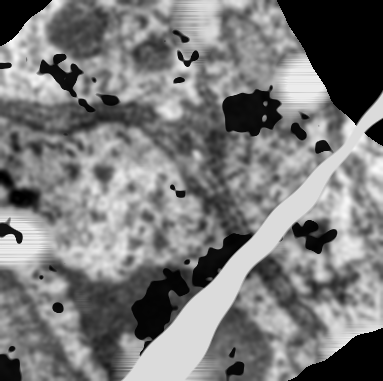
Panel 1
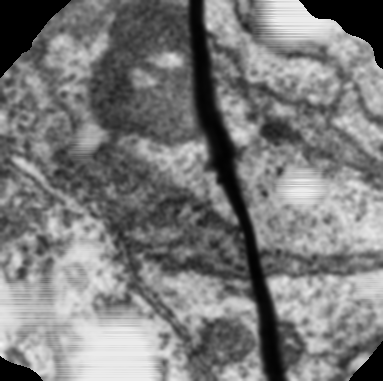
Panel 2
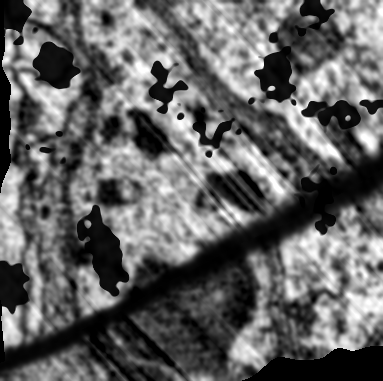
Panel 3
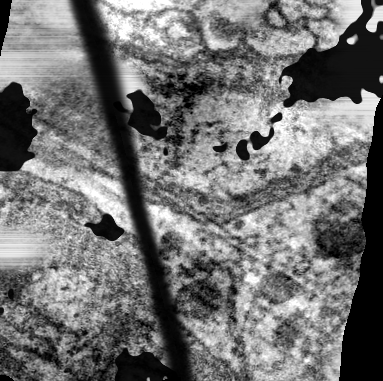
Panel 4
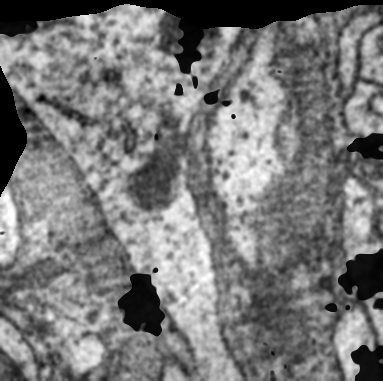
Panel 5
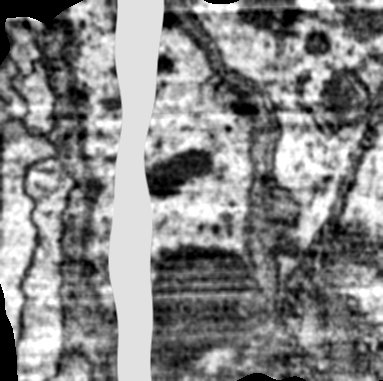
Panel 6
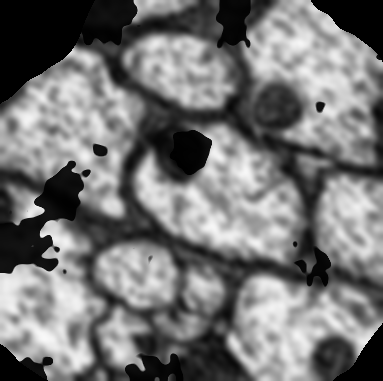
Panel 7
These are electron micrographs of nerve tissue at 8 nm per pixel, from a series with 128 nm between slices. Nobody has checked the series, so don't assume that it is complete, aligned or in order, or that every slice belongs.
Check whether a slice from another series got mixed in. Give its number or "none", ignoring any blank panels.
7

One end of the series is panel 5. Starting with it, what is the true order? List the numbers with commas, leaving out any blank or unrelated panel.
5, 4, 6, 2, 1, 3

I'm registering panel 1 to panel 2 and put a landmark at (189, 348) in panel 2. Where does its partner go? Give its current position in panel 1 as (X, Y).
(196, 67)

